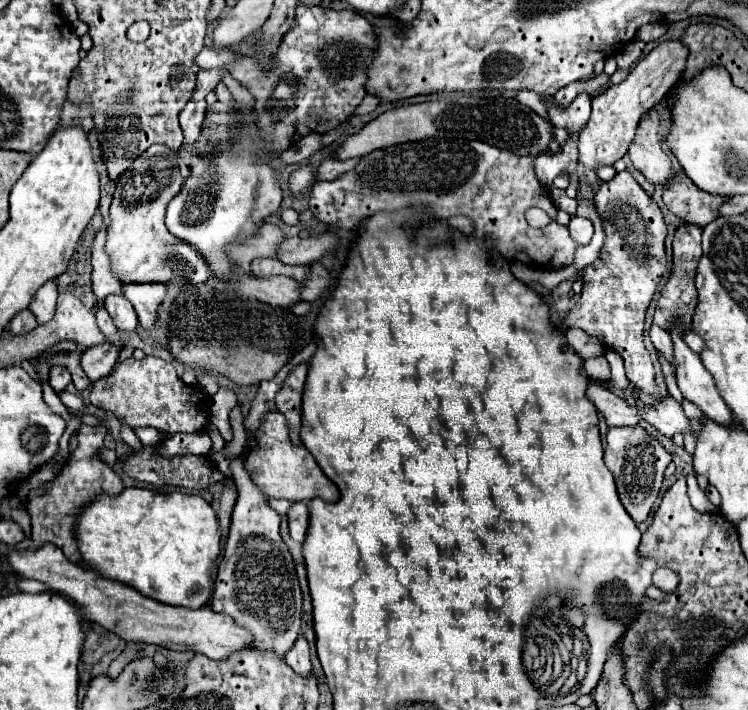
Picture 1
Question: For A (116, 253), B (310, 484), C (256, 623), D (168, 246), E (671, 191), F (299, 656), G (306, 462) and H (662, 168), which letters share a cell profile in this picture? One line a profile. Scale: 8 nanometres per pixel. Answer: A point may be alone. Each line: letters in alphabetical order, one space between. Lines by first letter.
A D
B G
C
E
F
H

